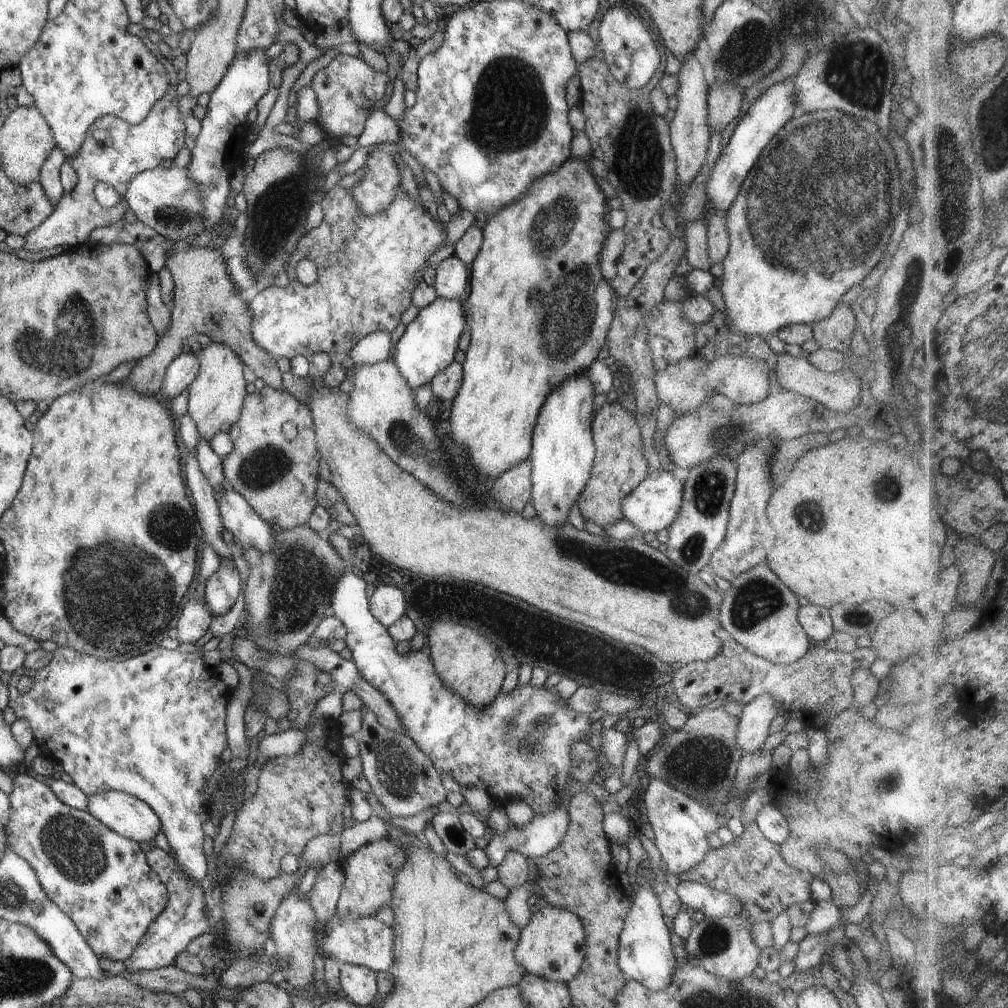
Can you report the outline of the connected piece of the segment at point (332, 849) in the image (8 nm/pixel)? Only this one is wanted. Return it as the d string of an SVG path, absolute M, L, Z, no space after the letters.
M318 835L305 844L303 854L306 866L321 870L330 862L340 862L341 835Z

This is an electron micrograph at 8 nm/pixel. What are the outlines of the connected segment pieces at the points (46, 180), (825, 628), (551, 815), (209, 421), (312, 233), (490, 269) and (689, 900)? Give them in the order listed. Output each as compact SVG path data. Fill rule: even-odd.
M54 146L50 156L40 167L38 182L42 185L46 196L50 198L50 202L54 205L58 204L60 198L64 196L65 188L60 180L60 170L66 160L66 154L58 146Z
M803 602L798 610L798 620L812 640L825 642L831 634L834 634L830 611L820 605Z
M562 804L560 808L554 808L554 810L550 810L548 814L535 814L534 820L532 820L528 826L524 826L524 828L516 828L514 825L497 828L493 838L489 840L484 849L484 854L486 854L488 860L490 860L490 867L496 869L500 866L502 860L506 858L506 854L508 854L510 850L520 852L520 854L523 854L527 859L546 856L546 854L550 854L552 850L556 850L560 841L564 840L568 825L569 812L567 805Z
M208 344L197 354L200 368L189 386L187 413L196 424L200 438L210 443L219 432L229 432L232 424L238 422L246 394L246 378L242 359L226 344Z
M336 184L332 187L326 194L323 194L323 199L321 200L322 210L323 210L323 220L322 223L316 227L311 229L309 232L304 234L302 238L298 241L298 246L296 246L296 250L292 252L292 254L288 257L288 262L292 265L287 268L289 271L289 280L288 286L286 287L278 287L276 285L271 285L266 289L259 291L254 299L248 304L248 308L252 310L252 338L254 338L254 342L262 348L262 350L266 350L268 354L272 354L277 358L284 356L286 358L294 358L294 356L298 356L301 354L305 356L309 361L314 354L324 353L328 354L328 356L332 356L332 360L334 358L344 358L346 354L349 354L352 350L352 347L359 341L362 340L367 334L378 332L381 330L385 330L386 332L392 332L396 326L398 326L401 322L402 313L412 305L412 295L414 290L416 290L416 286L420 280L424 280L424 272L429 267L428 260L436 250L439 250L442 247L442 244L446 242L447 237L447 228L445 224L442 222L438 222L432 219L432 216L426 209L426 207L421 203L416 202L404 189L400 188L396 192L396 196L394 196L394 200L392 200L392 204L386 208L386 210L382 210L382 212L378 214L374 214L374 216L364 216L362 212L360 212L360 208L358 208L358 204L356 204L356 200L352 198L352 194L350 194L349 188L343 188ZM304 258L308 258L308 260L314 260L316 262L316 266L318 266L318 280L314 282L314 284L306 285L302 284L300 280L295 276L295 273L292 272L295 268L293 263L297 263L299 260L304 260Z
M571 155L554 172L542 174L530 186L530 190L526 194L522 194L521 198L514 200L512 204L508 204L504 208L500 208L500 212L488 217L483 228L484 240L480 252L472 261L470 294L465 305L466 323L470 326L471 342L467 352L465 352L463 383L458 394L456 394L456 398L452 401L450 434L454 438L454 444L468 452L470 462L476 466L476 472L486 476L486 478L498 478L502 476L502 472L514 468L514 464L520 464L520 462L528 459L532 452L532 432L544 400L566 378L582 374L594 360L597 360L598 352L600 352L602 346L605 346L607 334L614 318L614 311L620 302L618 294L610 286L610 281L606 280L600 272L600 250L604 246L606 236L612 230L605 219L610 208L606 204L607 198L597 183L596 176L588 166L588 158L590 157L574 157Z
M680 881L675 889L683 905L687 908L700 910L706 917L746 915L738 898L730 896L727 892L695 883L692 881Z

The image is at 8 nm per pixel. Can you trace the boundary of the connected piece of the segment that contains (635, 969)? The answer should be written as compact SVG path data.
M648 878L636 885L636 897L624 919L624 926L619 936L618 964L628 979L644 984L650 990L666 988L673 981L677 968L673 944L670 941L671 924L662 912L658 896L652 890Z

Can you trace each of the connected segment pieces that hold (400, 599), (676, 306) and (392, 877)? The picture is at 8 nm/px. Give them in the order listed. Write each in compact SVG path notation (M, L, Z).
M394 585L379 586L369 602L372 616L386 628L406 615L406 596Z
M664 299L646 316L648 344L656 371L695 355L696 325L684 320L683 304L683 299L678 302Z
M388 836L367 842L356 849L341 862L345 869L343 891L340 892L335 914L342 918L360 918L373 916L380 908L390 907L392 904L393 886L396 884L396 872L402 870L406 864L406 852L394 845Z

